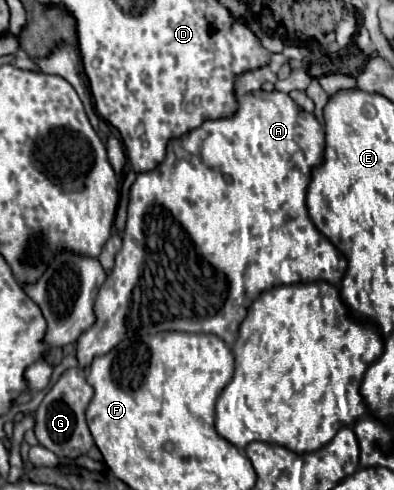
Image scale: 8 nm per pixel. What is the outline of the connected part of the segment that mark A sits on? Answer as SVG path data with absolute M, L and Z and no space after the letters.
M253 91L239 97L239 109L233 119L215 119L205 121L199 129L193 129L191 133L183 135L181 139L173 139L167 147L167 159L151 173L139 173L137 181L131 187L131 201L129 201L129 217L127 227L123 233L123 247L115 257L115 267L109 273L107 281L99 289L97 301L95 301L95 313L97 321L91 329L87 329L77 339L77 361L81 369L89 369L91 361L99 355L109 353L115 345L119 345L125 339L137 337L137 335L155 335L161 331L185 331L185 333L213 333L219 339L223 339L229 347L235 343L237 329L245 317L247 307L255 297L259 297L263 291L279 285L293 285L293 283L313 283L313 281L325 281L331 285L339 285L345 271L347 271L347 259L341 257L341 253L323 237L307 213L307 187L311 183L313 169L323 163L325 153L325 131L319 125L319 121L301 109L287 93L281 91Z

